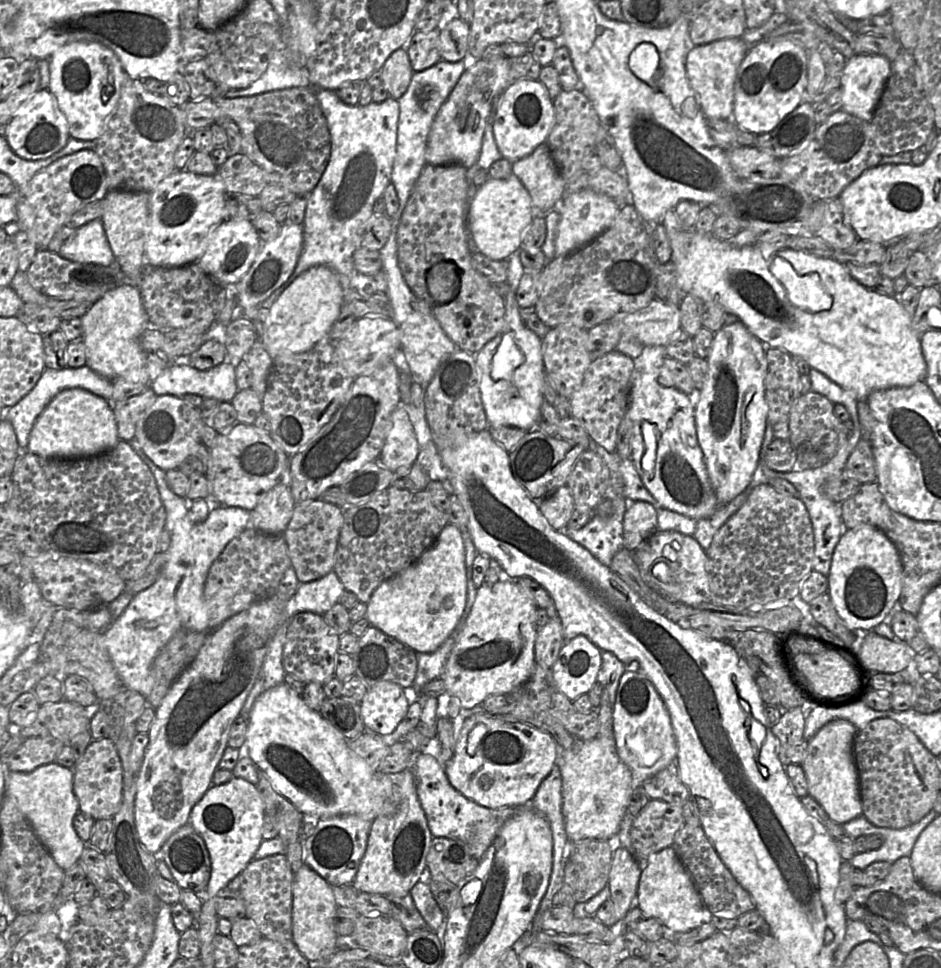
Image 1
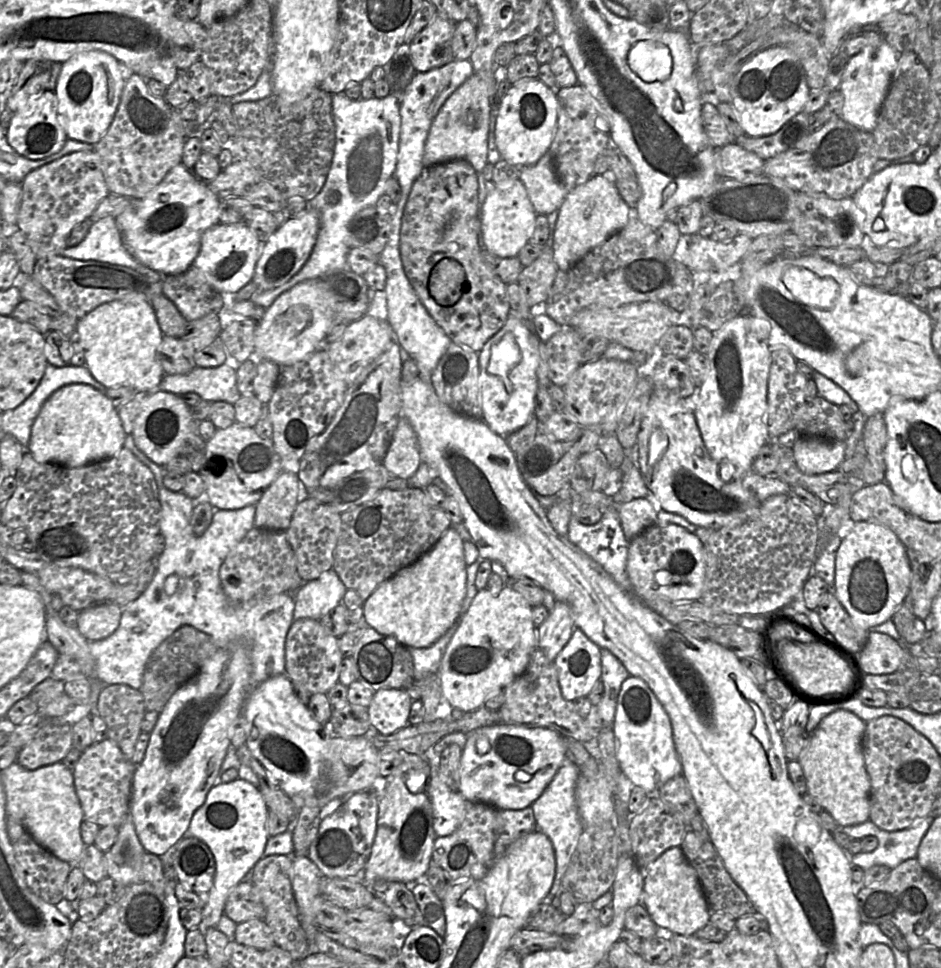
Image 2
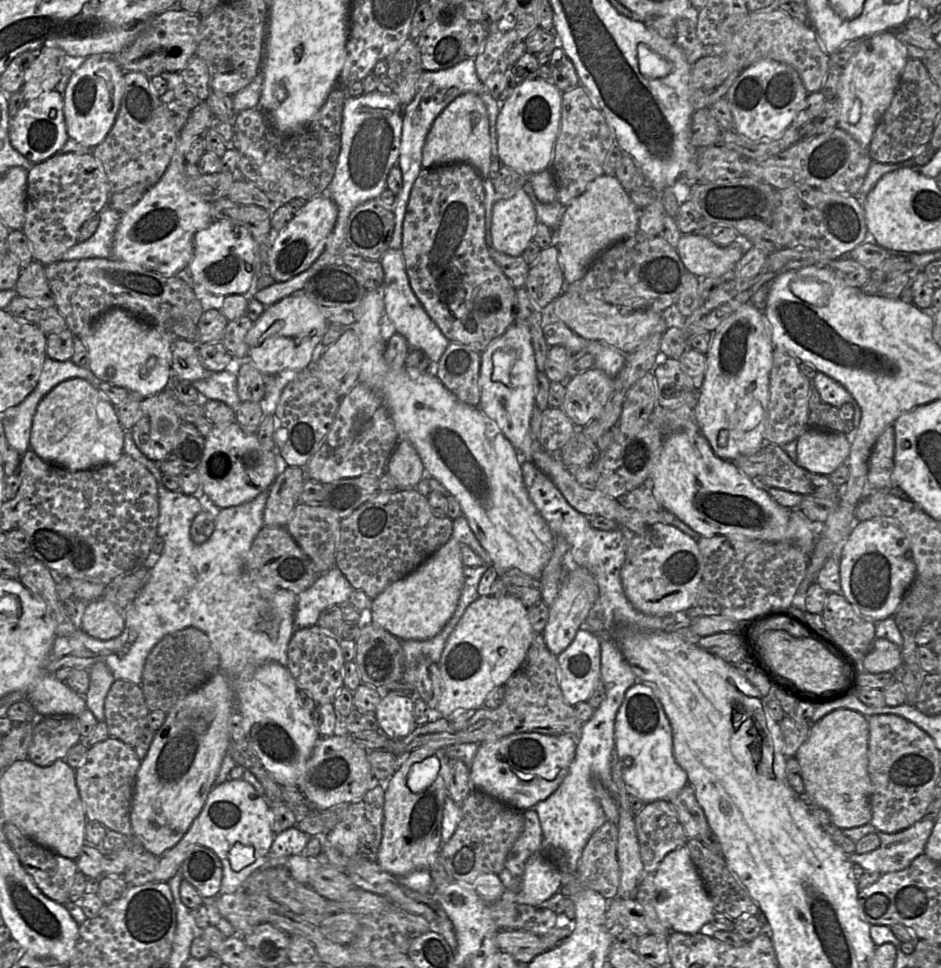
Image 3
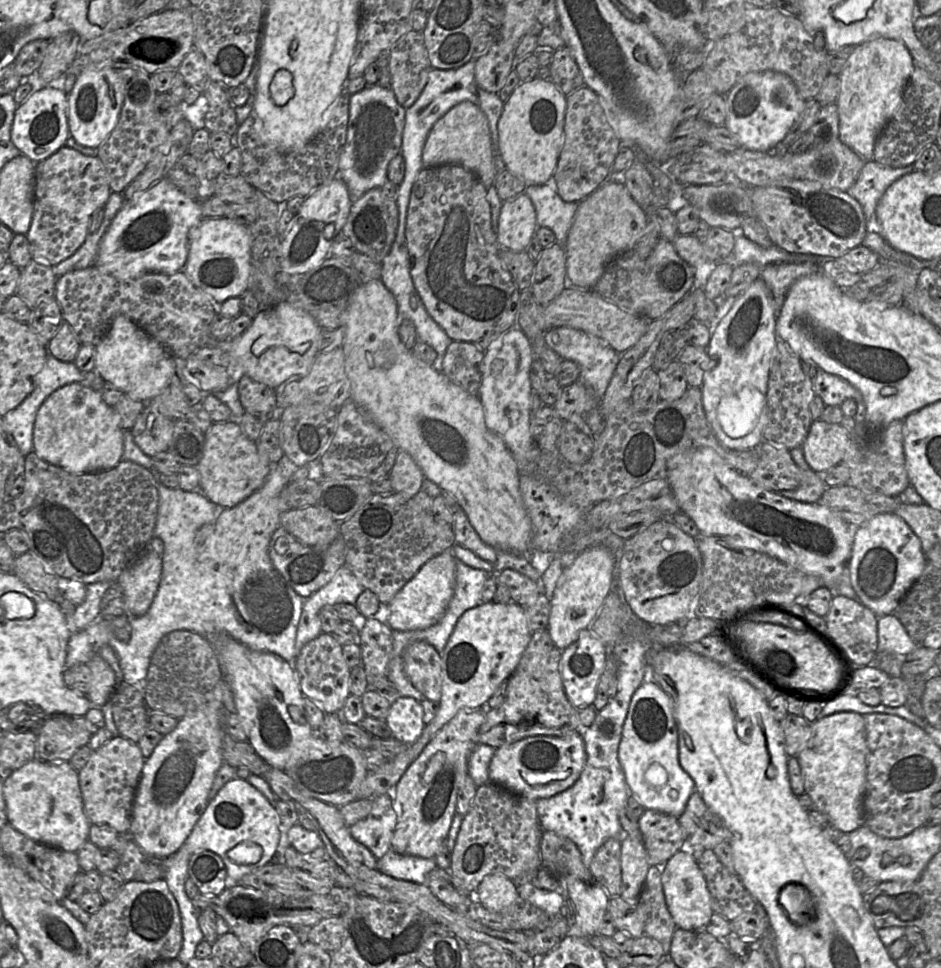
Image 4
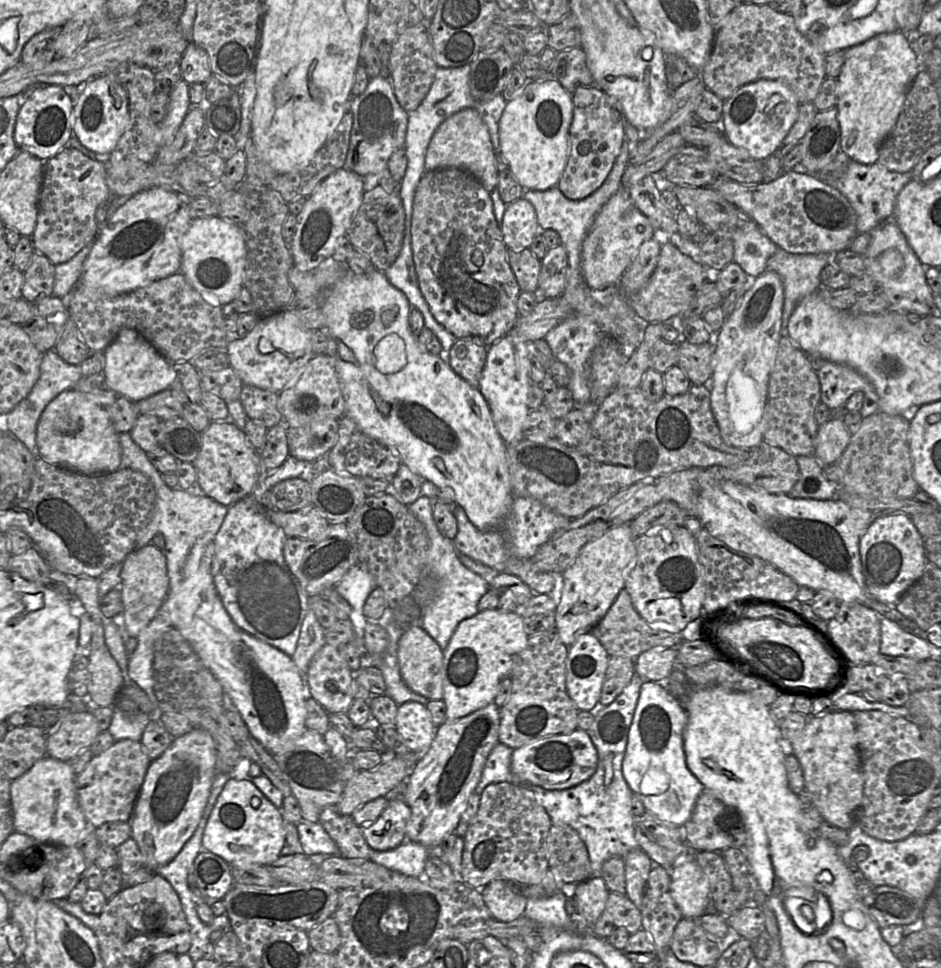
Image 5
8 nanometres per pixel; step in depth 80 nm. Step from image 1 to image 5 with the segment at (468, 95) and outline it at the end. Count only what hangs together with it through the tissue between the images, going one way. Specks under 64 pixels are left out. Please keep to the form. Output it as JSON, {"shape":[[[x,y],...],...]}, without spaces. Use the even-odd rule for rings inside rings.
{"shape":[[[460,110],[442,122],[434,132],[425,157],[425,170],[434,171],[442,168],[467,171],[488,193],[496,189],[499,172],[495,166],[488,128],[476,110]]]}

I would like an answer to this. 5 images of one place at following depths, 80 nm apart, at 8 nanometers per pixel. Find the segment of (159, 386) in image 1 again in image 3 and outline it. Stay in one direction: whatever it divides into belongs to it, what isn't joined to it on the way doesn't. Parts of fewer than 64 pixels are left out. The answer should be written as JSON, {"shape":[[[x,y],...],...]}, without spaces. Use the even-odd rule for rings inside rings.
{"shape":[[[227,370],[213,372],[205,379],[191,383],[203,400],[219,400],[224,402],[235,412],[242,401],[237,393],[237,376]]]}

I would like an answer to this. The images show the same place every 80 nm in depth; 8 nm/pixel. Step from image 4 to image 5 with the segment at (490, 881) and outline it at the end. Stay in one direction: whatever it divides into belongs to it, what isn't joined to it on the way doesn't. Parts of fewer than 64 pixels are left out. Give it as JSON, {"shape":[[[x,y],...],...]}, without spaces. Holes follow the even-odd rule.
{"shape":[[[495,880],[480,891],[492,919],[510,922],[524,915],[527,898],[517,884]]]}

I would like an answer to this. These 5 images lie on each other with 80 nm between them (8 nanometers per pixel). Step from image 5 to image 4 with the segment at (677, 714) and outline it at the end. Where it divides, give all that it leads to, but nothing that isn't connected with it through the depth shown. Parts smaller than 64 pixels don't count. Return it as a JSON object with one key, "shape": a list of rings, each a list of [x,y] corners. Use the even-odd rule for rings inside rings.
{"shape":[[[644,681],[631,699],[618,758],[630,793],[638,798],[644,808],[676,818],[683,813],[695,790],[693,779],[679,763],[678,753],[678,728],[672,700],[656,682]]]}

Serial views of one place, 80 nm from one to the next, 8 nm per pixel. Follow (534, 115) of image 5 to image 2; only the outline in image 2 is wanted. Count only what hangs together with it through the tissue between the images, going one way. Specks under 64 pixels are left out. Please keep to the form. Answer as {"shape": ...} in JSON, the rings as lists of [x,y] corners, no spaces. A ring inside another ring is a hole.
{"shape":[[[524,78],[512,83],[496,116],[495,143],[501,159],[516,167],[534,165],[549,152],[557,123],[557,93],[538,78]]]}

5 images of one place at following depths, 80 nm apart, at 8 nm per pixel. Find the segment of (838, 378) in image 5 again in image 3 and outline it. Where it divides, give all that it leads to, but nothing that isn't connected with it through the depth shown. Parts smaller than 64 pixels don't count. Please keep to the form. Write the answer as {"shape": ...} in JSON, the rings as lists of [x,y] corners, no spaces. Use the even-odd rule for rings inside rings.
{"shape":[[[820,371],[816,372],[813,382],[820,394],[822,402],[838,408],[845,403],[850,403],[853,406],[854,415],[852,422],[854,431],[856,431],[860,424],[862,412],[860,406],[846,388]]]}

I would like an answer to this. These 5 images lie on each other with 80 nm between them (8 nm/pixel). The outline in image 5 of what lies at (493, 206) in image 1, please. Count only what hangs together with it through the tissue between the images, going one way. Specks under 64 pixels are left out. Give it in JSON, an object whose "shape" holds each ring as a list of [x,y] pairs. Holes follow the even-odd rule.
{"shape":[[[524,198],[507,205],[500,229],[504,244],[513,252],[529,249],[541,232],[535,209]]]}

